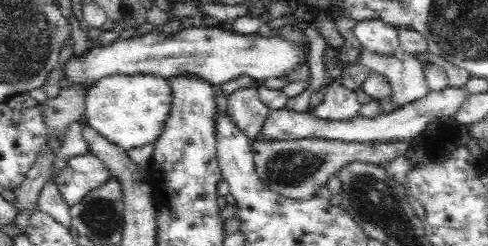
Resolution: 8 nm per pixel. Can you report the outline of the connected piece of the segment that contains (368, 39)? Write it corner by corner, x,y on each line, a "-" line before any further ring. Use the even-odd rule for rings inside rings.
382,20
359,21
354,25
354,35
370,53
391,54
400,49
398,30

